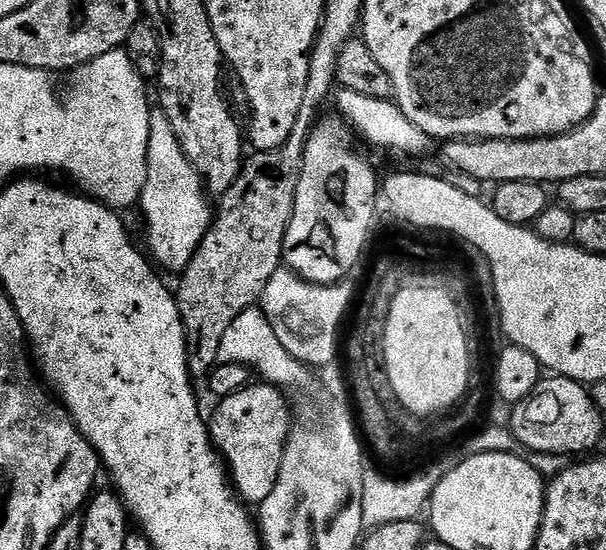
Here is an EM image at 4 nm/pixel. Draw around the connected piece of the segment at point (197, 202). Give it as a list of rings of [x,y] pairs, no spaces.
[[[162,110],[152,111],[145,190],[138,207],[143,208],[143,220],[147,223],[147,244],[152,252],[150,255],[160,269],[168,268],[174,274],[181,274],[189,266],[193,254],[211,229],[213,204],[210,202],[199,175],[195,173],[195,167],[187,161],[187,156],[173,134],[173,126],[169,126]]]

